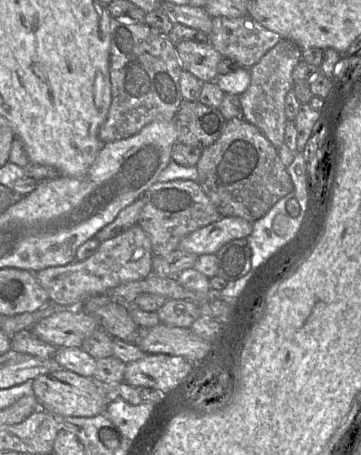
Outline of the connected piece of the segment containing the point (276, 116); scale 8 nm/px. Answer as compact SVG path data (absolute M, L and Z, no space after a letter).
M281 39L257 64L250 68L250 85L246 91L239 95L242 117L260 129L276 148L284 143L287 122L285 98L293 88L292 72L301 58L302 49L296 43Z

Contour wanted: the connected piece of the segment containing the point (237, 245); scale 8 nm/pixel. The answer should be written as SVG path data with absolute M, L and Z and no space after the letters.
M246 238L228 242L218 250L216 256L217 275L227 282L244 276L251 268L251 249Z

